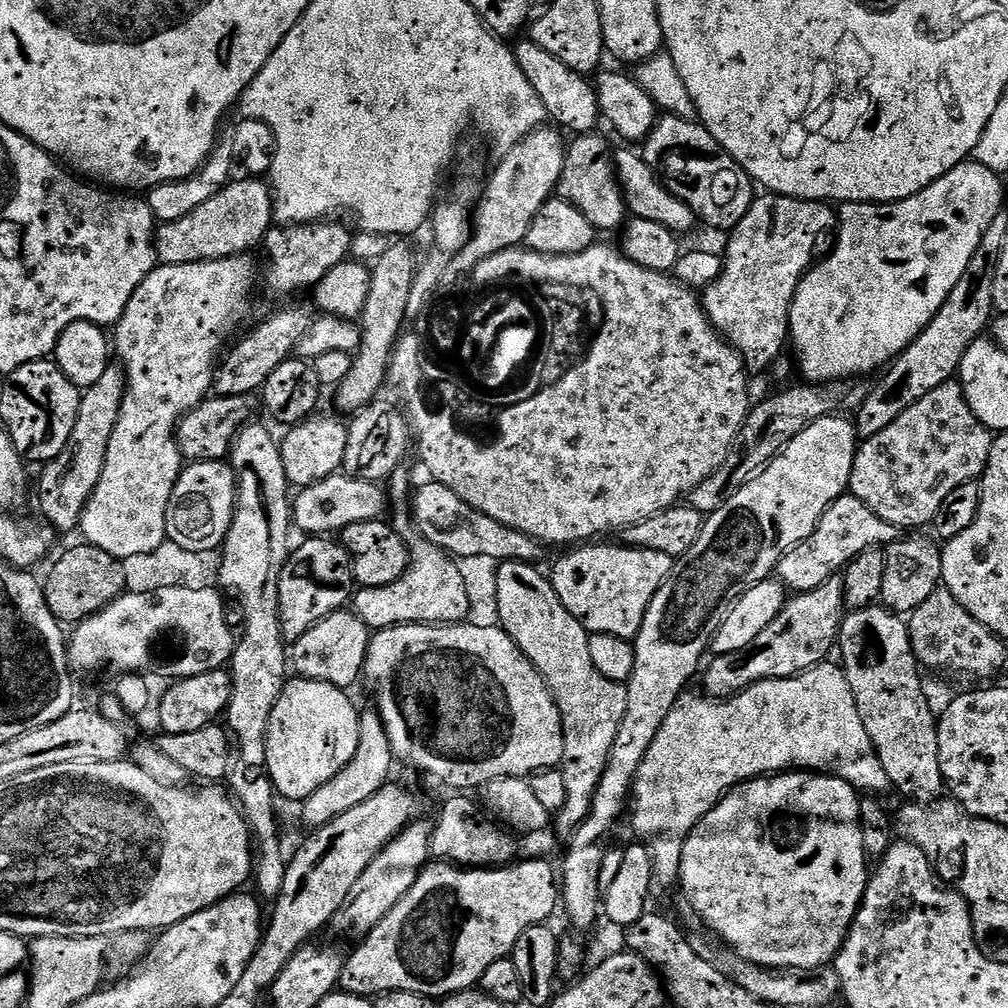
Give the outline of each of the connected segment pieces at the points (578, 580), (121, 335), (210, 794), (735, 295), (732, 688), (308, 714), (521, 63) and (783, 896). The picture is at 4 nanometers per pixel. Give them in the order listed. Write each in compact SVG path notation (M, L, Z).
M592 542L587 546L576 546L568 552L556 565L553 566L552 572L550 571L550 579L554 590L558 594L558 598L562 602L562 606L566 606L566 610L570 610L570 614L574 614L574 618L581 624L583 628L590 634L601 632L602 634L610 634L611 636L617 636L623 640L632 640L640 632L642 622L646 618L646 610L650 606L650 602L655 598L656 591L660 589L664 580L671 573L673 568L673 557L666 554L658 554L658 550L642 550L641 548L630 548L623 543L617 542L617 544L596 544L600 542Z
M245 254L182 266L160 264L134 290L122 318L114 326L114 352L120 355L117 357L124 365L128 386L122 398L122 410L118 410L114 434L110 434L102 478L98 478L98 486L94 486L94 494L82 510L78 532L87 543L106 550L106 554L119 561L150 554L166 541L166 506L182 471L176 425L187 412L209 399L218 361L248 312L248 295L256 280L258 284L258 268L256 272L256 264L250 257Z
M130 758L114 762L90 762L92 768L68 768L68 772L84 772L84 776L96 776L96 780L108 780L108 784L120 784L120 788L132 788L132 792L140 792L144 800L152 800L156 804L156 812L160 812L160 820L164 820L162 828L168 828L168 852L159 852L164 856L164 868L160 868L160 876L156 876L156 884L152 884L152 892L132 908L132 932L163 930L182 922L182 918L190 918L190 914L198 914L219 900L224 900L234 892L239 892L249 883L254 872L254 837L239 804L220 786L200 786L197 792L191 792L188 786L159 784L151 775L142 770Z
M760 194L727 237L728 249L722 252L724 268L720 271L720 277L703 289L702 305L704 313L708 315L708 323L740 353L740 359L749 373L764 372L767 368L769 371L781 357L784 344L786 348L789 343L788 315L796 288L804 279L804 273L813 267L812 255L816 252L820 235L827 228L835 229L838 224L837 213L828 208L831 207L827 203L818 200Z
M836 578L814 590L785 599L778 618L774 618L774 622L770 622L754 642L750 642L750 646L713 655L713 660L707 661L702 672L703 695L713 700L730 700L763 680L789 679L824 663L830 656L828 651L831 648L833 651L837 643L844 611L844 592L841 581Z
M292 678L285 683L270 714L266 742L266 775L283 799L305 801L354 758L361 713L348 695L330 682Z
M524 38L520 45L515 45L514 55L522 74L526 74L526 82L530 82L538 98L542 98L545 113L551 119L553 116L561 129L569 128L572 134L592 134L597 131L596 123L601 123L602 120L598 98L595 87L585 77L570 70L570 66L562 66L562 62L554 58L554 54L546 54L546 50L542 50L528 38Z
M785 771L783 774L767 775L763 778L754 780L745 780L743 784L732 788L727 796L724 796L704 815L704 819L698 822L698 826L692 832L692 835L684 841L684 849L682 850L682 866L680 867L680 883L679 891L684 891L684 896L688 899L690 907L696 911L696 916L701 920L699 922L705 929L708 929L728 947L736 951L742 958L748 962L756 963L758 967L770 968L775 970L799 970L801 973L808 974L813 970L823 969L825 966L831 965L835 961L840 947L844 945L844 939L848 936L848 927L852 925L852 920L856 917L856 911L860 909L860 903L864 901L864 891L870 879L870 860L864 855L864 847L862 846L862 830L860 829L860 801L861 797L846 781L842 781L839 777L829 774L813 774L811 771Z

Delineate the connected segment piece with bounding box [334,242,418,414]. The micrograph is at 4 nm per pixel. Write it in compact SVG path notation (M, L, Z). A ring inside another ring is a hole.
M392 242L388 249L371 265L370 294L362 313L362 331L360 334L360 347L355 353L349 374L344 381L334 388L336 393L337 413L348 412L355 414L368 407L377 399L380 387L388 379L388 367L396 345L405 331L404 319L410 316L408 303L410 290L414 286L414 278L418 271L418 256L412 253L411 243Z

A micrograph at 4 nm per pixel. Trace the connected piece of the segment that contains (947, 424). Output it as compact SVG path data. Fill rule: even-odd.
M949 382L938 386L938 390L930 390L926 398L918 398L906 414L898 414L886 430L874 434L874 438L863 441L857 447L852 477L848 483L851 495L857 496L861 502L882 522L890 522L901 530L920 530L931 525L934 514L938 514L938 506L958 486L966 486L979 481L983 476L994 436L983 422L970 410L966 402L964 388L959 382Z

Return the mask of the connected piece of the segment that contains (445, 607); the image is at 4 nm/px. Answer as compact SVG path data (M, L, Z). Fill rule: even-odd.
M397 470L390 477L390 504L396 507L396 517L390 520L398 535L408 545L408 565L394 582L377 588L360 588L351 597L350 608L370 630L395 628L398 624L463 624L467 621L470 599L458 572L457 561L434 542L421 536L410 519L410 488L408 476Z

